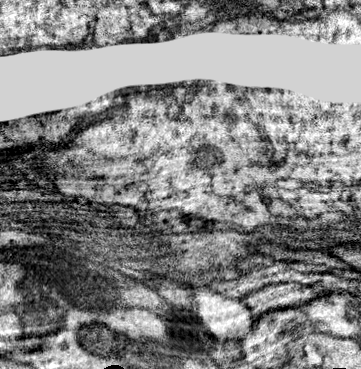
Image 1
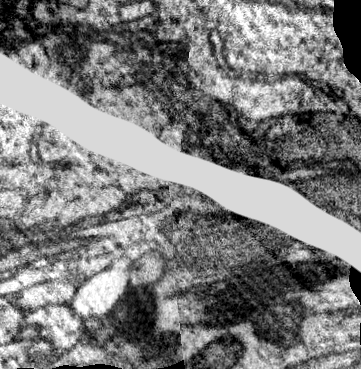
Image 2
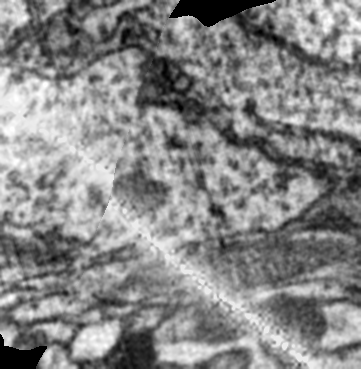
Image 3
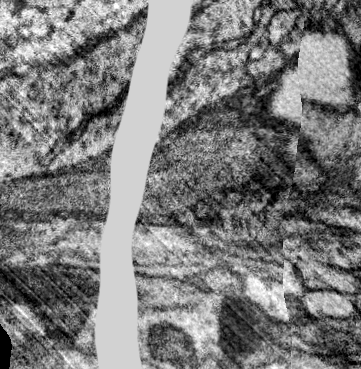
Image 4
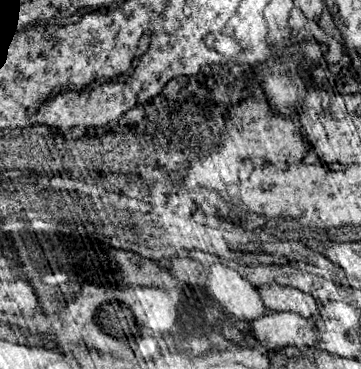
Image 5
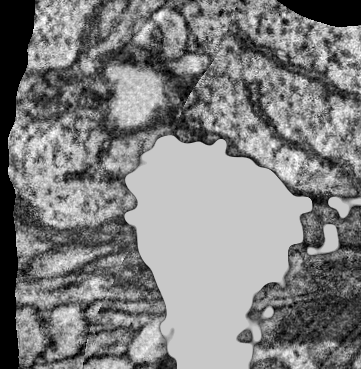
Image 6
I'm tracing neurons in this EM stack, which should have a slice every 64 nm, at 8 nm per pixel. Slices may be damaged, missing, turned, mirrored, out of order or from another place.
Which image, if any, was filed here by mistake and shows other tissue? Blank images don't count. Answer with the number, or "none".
none

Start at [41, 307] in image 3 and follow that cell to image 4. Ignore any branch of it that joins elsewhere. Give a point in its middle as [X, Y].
[315, 275]

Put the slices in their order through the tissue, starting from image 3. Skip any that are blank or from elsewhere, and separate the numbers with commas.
3, 1, 2, 5, 6, 4

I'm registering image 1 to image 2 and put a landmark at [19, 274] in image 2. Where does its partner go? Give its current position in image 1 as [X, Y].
[297, 265]

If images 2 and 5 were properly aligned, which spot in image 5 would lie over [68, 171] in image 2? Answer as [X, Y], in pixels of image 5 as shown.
[271, 175]

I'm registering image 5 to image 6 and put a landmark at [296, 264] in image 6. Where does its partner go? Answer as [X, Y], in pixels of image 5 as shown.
[97, 198]

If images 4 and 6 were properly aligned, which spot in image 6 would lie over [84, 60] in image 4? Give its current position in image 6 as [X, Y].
[314, 91]

